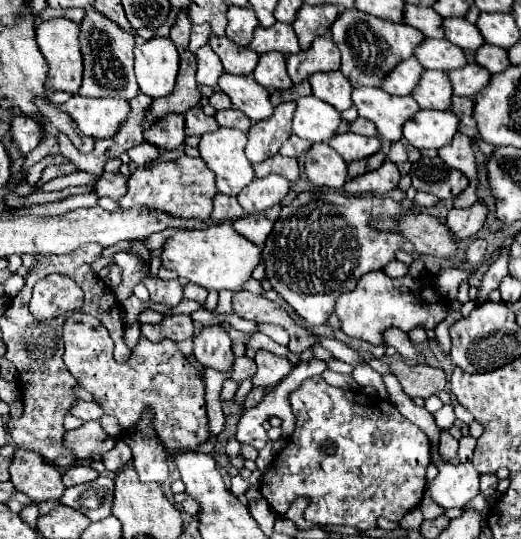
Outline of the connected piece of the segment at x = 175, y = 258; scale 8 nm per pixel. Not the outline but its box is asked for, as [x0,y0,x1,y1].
[162,225,262,291]

